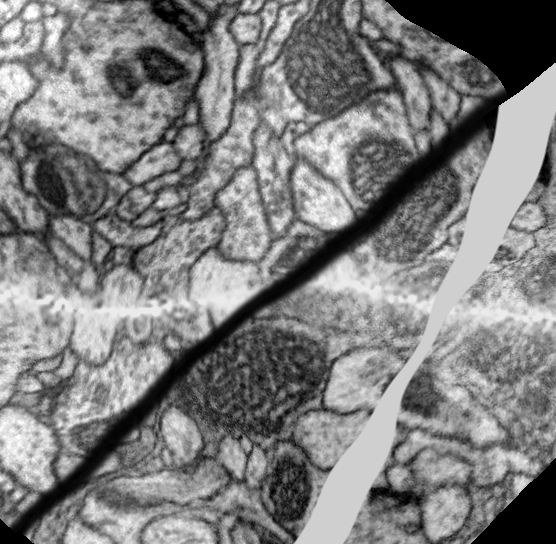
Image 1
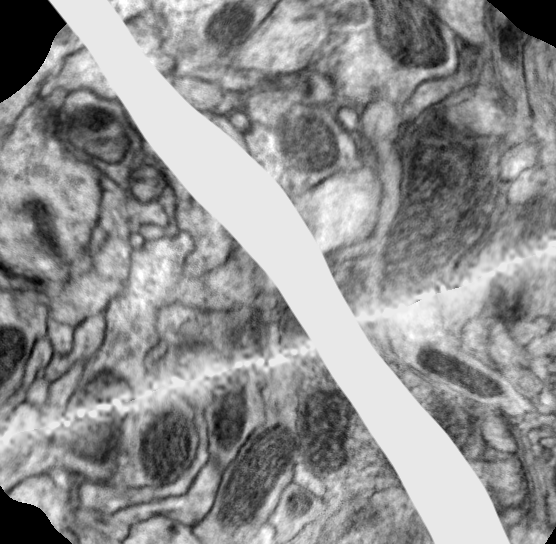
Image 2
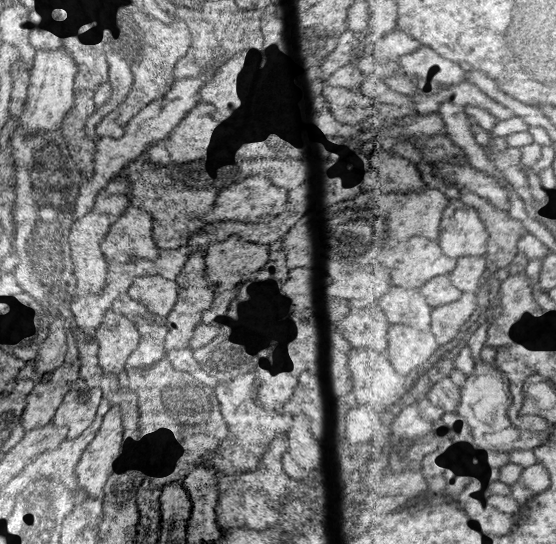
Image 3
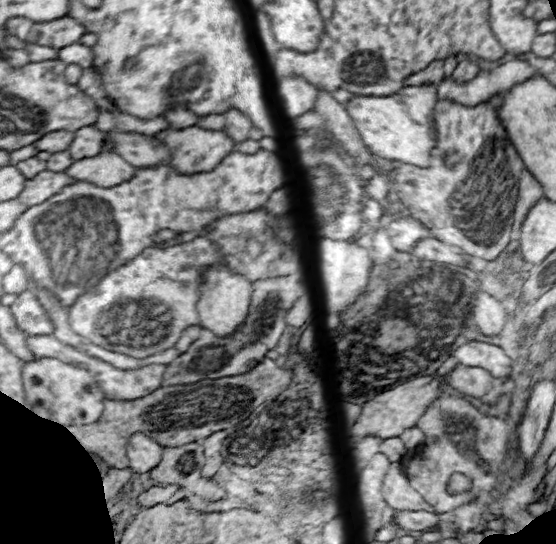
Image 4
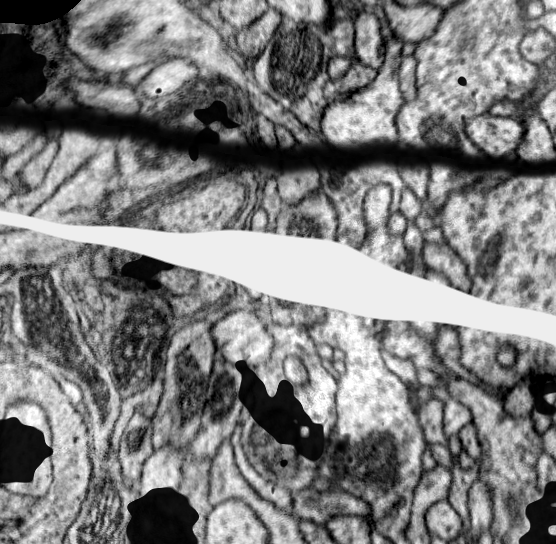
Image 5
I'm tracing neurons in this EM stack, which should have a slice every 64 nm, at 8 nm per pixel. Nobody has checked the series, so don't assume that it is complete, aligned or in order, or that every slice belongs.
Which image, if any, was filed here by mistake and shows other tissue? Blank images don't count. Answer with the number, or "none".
3

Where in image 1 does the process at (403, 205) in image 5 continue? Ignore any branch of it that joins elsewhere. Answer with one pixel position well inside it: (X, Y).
(148, 219)

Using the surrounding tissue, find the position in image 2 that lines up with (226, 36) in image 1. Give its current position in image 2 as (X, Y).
(57, 316)

